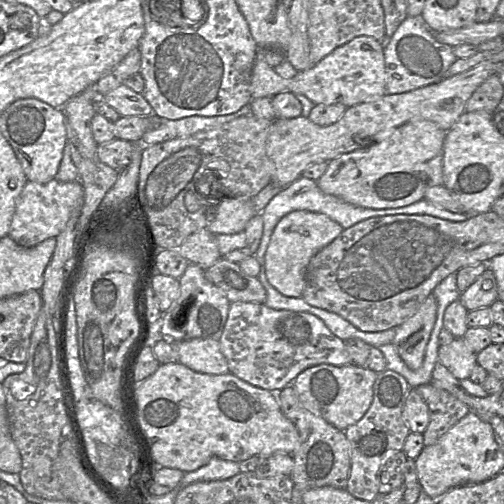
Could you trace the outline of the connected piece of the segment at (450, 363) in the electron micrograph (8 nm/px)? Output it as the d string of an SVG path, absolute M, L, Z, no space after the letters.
M463 338L439 346L438 361L458 380L468 379L477 364L476 354Z

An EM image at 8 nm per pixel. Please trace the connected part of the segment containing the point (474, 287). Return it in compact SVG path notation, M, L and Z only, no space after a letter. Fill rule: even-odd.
M487 267L484 272L460 294L459 300L467 311L489 308L498 300L497 282L493 271Z

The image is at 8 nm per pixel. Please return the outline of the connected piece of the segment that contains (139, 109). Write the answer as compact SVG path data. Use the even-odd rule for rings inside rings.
M124 83L99 98L102 98L121 116L149 116L154 114L153 108L143 94L133 91Z

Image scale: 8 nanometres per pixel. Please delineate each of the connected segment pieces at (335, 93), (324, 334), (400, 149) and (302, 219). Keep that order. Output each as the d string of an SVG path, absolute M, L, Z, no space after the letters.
M358 36L335 48L317 64L292 78L281 78L266 62L254 61L250 79L251 98L272 98L281 92L302 94L314 104L351 107L386 94L384 47L370 36Z
M231 303L219 344L229 373L275 394L312 366L352 364L344 341L334 335L320 318L308 312L274 310L264 303Z
M417 119L404 123L367 147L329 161L317 184L324 193L364 208L408 206L424 198L429 185L429 162L442 153L446 132L429 120Z
M292 211L275 226L265 253L266 278L281 294L299 298L305 287L305 271L312 257L342 232L342 226L323 213Z

